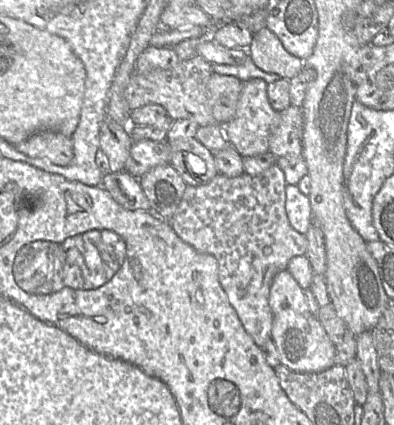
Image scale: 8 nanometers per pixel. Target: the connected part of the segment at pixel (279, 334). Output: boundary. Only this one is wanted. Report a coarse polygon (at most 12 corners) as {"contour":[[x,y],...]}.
{"contour":[[287,269],[274,276],[272,340],[282,365],[321,372],[333,342]]}

